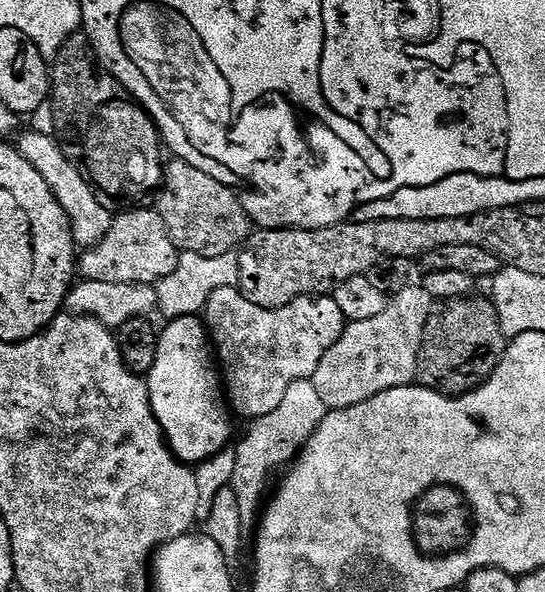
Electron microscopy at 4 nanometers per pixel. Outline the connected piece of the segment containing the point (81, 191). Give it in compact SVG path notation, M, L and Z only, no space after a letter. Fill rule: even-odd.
M24 132L16 140L18 153L24 158L28 158L28 162L32 162L32 166L36 166L36 170L40 170L40 174L48 182L52 194L56 194L56 202L60 202L60 206L70 219L70 228L74 231L75 245L82 250L96 246L104 238L104 234L108 234L108 230L112 226L114 221L112 212L109 212L98 201L100 199L99 193L92 187L89 179L84 175L83 169L79 165L77 168L62 153L61 146L57 144L59 141L53 135L50 137L45 136L42 132Z

